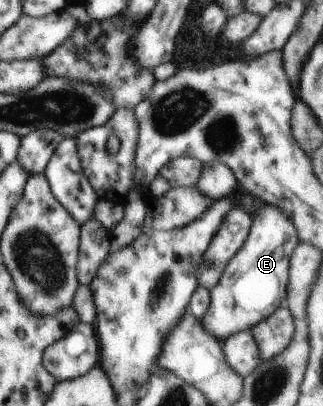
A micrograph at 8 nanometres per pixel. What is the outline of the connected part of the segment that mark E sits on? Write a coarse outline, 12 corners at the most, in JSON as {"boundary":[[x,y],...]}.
{"boundary":[[278,207],[254,215],[209,291],[222,343],[286,305],[299,240]]}

